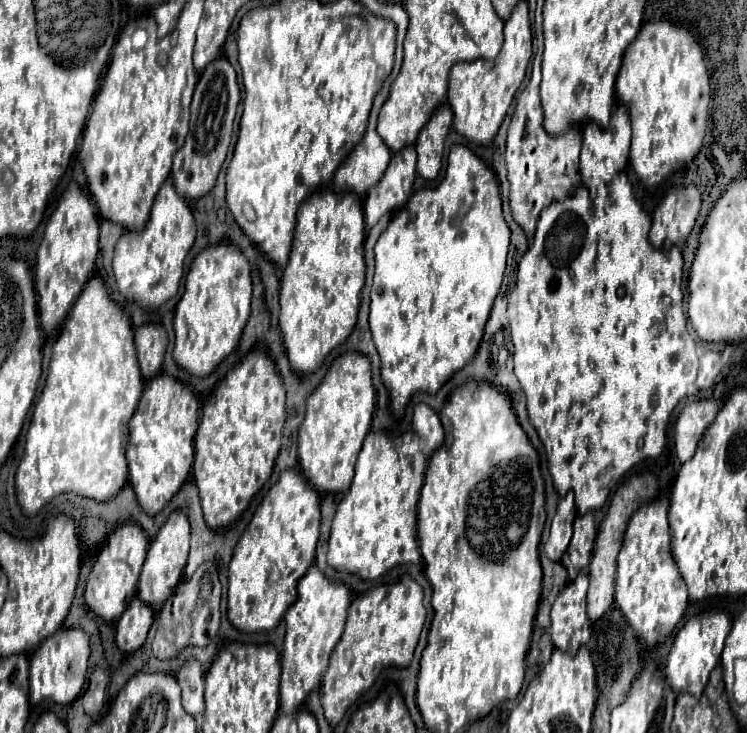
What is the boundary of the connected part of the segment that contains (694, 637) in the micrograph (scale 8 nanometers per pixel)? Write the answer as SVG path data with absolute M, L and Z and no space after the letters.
M719 610L697 614L685 622L685 626L675 636L675 642L673 642L673 648L669 652L667 666L665 666L665 676L675 692L689 690L693 696L697 698L701 696L703 688L707 686L711 670L719 664L723 642L729 630L731 630L731 618Z

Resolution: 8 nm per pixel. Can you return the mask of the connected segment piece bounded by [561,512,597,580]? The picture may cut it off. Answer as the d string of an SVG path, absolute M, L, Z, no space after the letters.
M587 512L583 516L577 516L573 522L573 538L571 544L561 558L561 564L567 568L569 580L573 580L581 568L585 568L591 560L591 552L595 546L595 536L597 536L597 526L593 520L593 514Z

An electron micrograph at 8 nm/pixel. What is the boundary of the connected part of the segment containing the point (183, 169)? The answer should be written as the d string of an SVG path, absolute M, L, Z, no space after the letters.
M221 56L213 60L209 66L205 66L205 70L199 74L195 96L191 102L189 134L185 138L185 144L173 156L171 178L181 196L193 200L205 196L213 188L217 174L223 166L223 160L227 156L237 106L239 106L237 76L227 58Z

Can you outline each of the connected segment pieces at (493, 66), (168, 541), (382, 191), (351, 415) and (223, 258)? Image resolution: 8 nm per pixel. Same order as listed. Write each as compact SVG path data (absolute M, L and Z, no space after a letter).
M521 2L517 4L517 8L513 8L513 16L505 20L505 26L503 26L503 38L505 40L503 40L501 52L497 54L495 60L459 62L451 68L451 74L449 74L447 100L453 110L453 128L461 136L477 144L489 144L493 140L517 88L521 86L525 78L525 70L531 58L531 28L529 28L527 2Z
M177 510L177 512L171 512L169 520L159 528L157 536L151 540L147 558L139 576L139 588L137 588L139 598L147 600L149 606L161 608L161 604L171 596L175 584L181 582L185 564L187 564L187 554L189 554L189 536L191 536L189 518L185 516L185 512Z
M405 146L401 152L393 154L385 176L367 192L365 198L365 224L375 226L383 214L403 208L411 196L413 180L417 172L417 152L415 146Z
M347 352L333 360L329 366L329 372L321 380L321 384L313 390L313 394L307 398L307 410L305 420L299 426L299 464L307 480L319 490L319 492L345 492L353 480L353 468L357 462L357 452L361 452L361 444L365 434L371 428L373 418L373 406L375 406L375 388L371 382L371 362L361 352Z
M231 242L207 246L191 262L185 294L175 308L175 362L195 376L209 376L213 368L237 346L251 304L251 268L243 252Z

